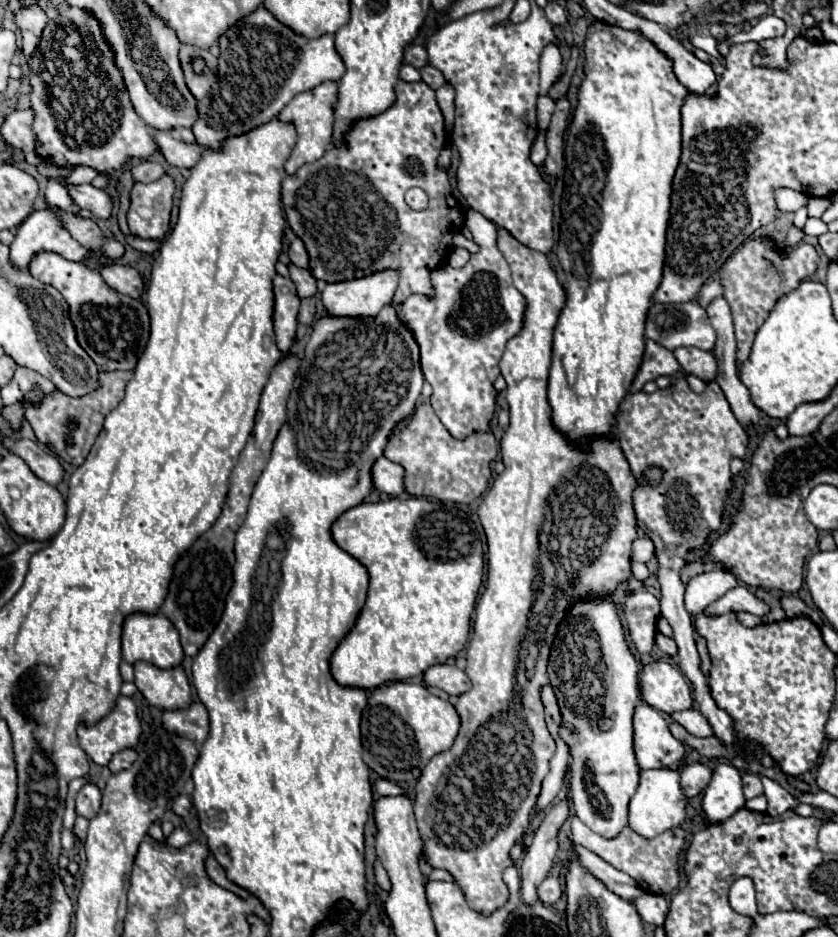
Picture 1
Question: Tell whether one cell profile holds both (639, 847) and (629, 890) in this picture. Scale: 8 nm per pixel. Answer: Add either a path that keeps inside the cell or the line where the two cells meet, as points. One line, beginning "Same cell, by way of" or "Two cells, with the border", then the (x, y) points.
Two cells, with the border (572, 844), (578, 843), (585, 846), (594, 854), (600, 856), (602, 860), (614, 866), (614, 868), (631, 876), (643, 890), (643, 893)

